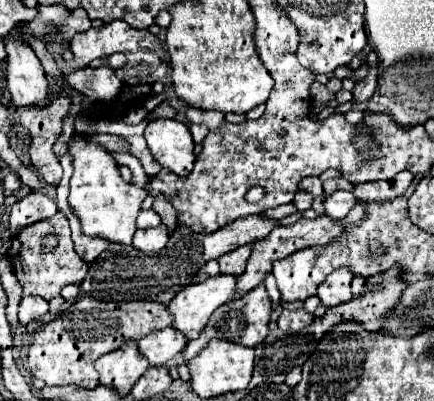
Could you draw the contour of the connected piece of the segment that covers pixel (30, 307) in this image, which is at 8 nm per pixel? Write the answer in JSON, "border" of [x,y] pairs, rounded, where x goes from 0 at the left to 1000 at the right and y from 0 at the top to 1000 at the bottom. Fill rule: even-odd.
{"border":[[[53,738],[44,758],[44,803],[62,813],[71,798],[99,798],[113,778],[113,758],[94,738]]]}

